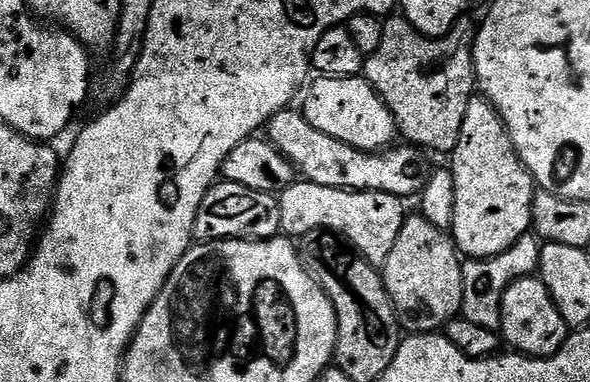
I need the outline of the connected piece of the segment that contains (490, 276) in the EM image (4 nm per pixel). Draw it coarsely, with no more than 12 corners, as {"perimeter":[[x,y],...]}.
{"perimeter":[[541,242],[463,262],[462,317],[498,331],[505,288],[539,268]]}

